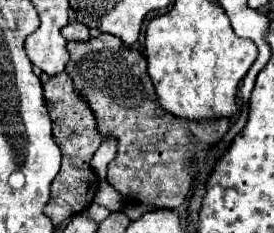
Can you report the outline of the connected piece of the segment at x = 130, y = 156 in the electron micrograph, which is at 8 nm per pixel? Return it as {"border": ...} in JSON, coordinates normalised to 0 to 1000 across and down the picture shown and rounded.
{"border":[[[361,146],[354,163],[332,163],[318,180],[245,180],[245,215],[259,258],[245,266],[237,309],[259,326],[274,395],[310,421],[325,464],[339,472],[354,558],[369,584],[412,584],[427,601],[427,670],[398,704],[391,773],[398,790],[449,833],[449,858],[485,876],[536,876],[573,893],[646,893],[661,884],[704,815],[712,781],[712,730],[704,687],[734,644],[755,644],[785,627],[836,558],[836,515],[799,506],[785,524],[661,524],[639,498],[617,498],[573,438],[566,386],[551,361],[551,335],[529,335],[536,275],[515,223],[456,206],[434,163],[405,146]]]}

